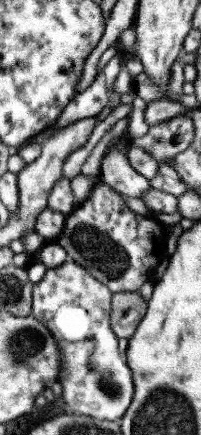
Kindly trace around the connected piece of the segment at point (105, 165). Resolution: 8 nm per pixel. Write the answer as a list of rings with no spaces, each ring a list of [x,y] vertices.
[[[120,141],[107,145],[99,164],[99,180],[122,195],[139,198],[150,187],[149,181],[128,164],[127,147]]]

